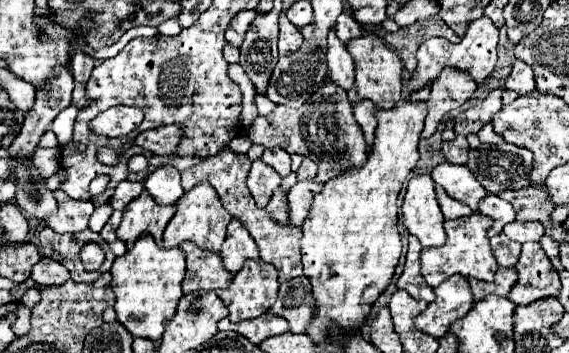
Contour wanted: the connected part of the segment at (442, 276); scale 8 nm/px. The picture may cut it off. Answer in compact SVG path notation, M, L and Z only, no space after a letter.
M471 214L463 216L459 220L445 220L445 232L447 232L447 242L437 248L423 248L421 250L421 274L425 282L435 288L443 280L447 280L453 274L461 274L465 278L477 278L485 282L493 282L497 262L491 254L489 248L489 238L485 236L487 228L491 226L491 220L485 218L483 214Z

